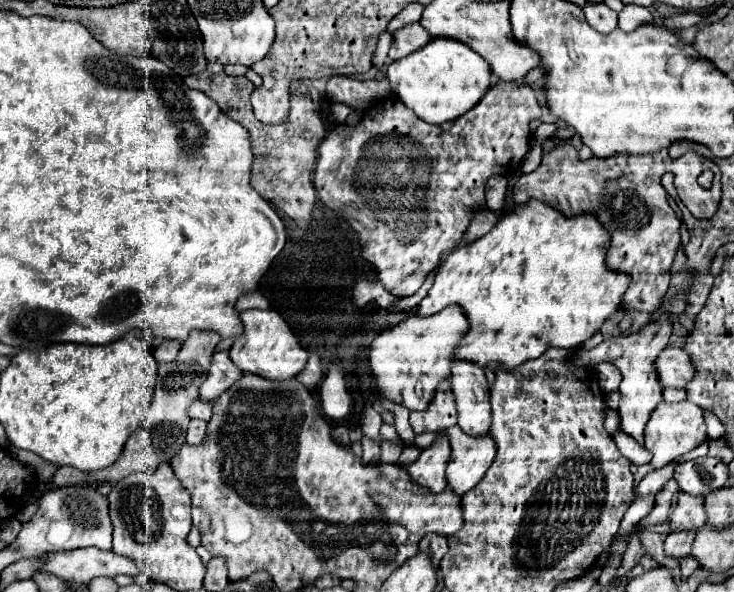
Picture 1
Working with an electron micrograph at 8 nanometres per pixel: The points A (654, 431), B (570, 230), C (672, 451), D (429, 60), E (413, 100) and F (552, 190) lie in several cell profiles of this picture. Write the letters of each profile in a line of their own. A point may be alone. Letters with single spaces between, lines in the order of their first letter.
A C
B
D E
F

